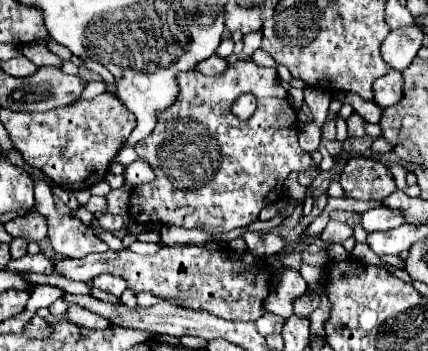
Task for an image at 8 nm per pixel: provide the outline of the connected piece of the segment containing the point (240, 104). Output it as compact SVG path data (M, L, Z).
M243 94L243 96L239 96L239 98L235 100L235 104L233 104L233 114L239 116L239 118L243 118L243 120L247 120L253 116L256 108L256 99L253 98L251 94Z

